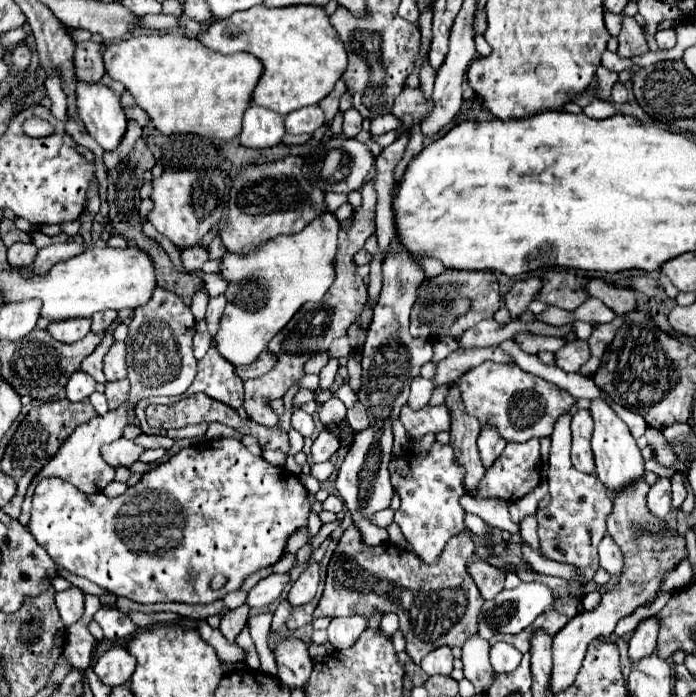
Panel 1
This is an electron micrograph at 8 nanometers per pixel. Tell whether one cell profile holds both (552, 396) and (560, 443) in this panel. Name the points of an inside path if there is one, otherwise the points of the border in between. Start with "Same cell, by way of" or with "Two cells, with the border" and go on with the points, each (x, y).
Two cells, with the border (550, 436), (552, 435), (552, 430), (554, 429), (556, 418), (559, 418), (560, 414), (569, 412)

